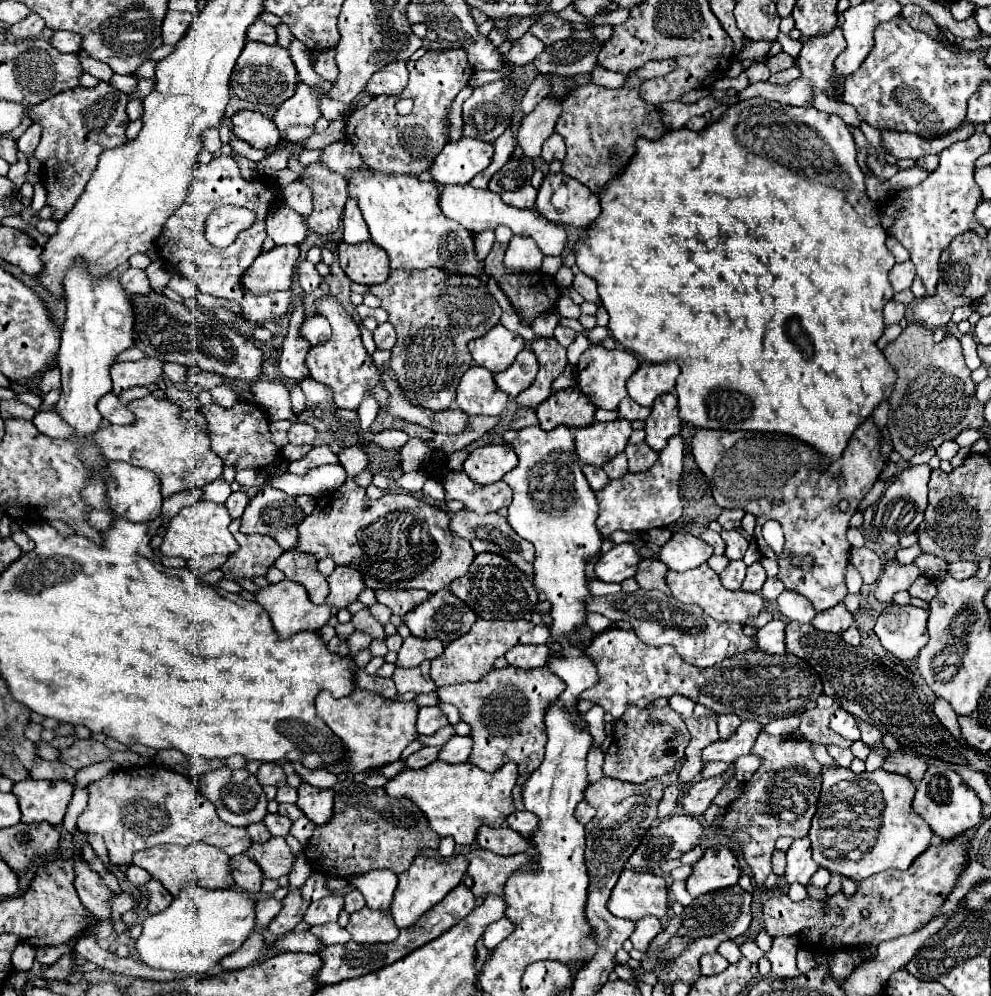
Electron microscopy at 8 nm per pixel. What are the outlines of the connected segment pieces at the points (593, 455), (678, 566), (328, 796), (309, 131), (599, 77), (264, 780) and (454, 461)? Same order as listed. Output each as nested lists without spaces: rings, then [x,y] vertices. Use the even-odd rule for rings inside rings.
[[[617,419],[611,423],[595,421],[589,427],[573,431],[575,451],[585,465],[601,467],[603,463],[625,451],[631,433],[631,423],[625,419]]]
[[[675,533],[671,541],[667,541],[659,549],[659,559],[671,571],[689,571],[695,569],[713,555],[713,547],[707,545],[703,539],[693,537],[689,533]]]
[[[309,783],[299,785],[299,809],[315,823],[323,825],[331,821],[333,815],[333,789],[319,789]]]
[[[291,127],[289,129],[289,133],[285,135],[289,141],[303,141],[303,139],[307,139],[307,137],[311,137],[315,133],[315,129],[313,127]]]
[[[597,65],[595,71],[591,73],[591,81],[595,81],[598,85],[602,85],[608,89],[616,89],[624,85],[623,75],[599,67],[599,65]]]
[[[277,763],[261,765],[257,771],[257,779],[261,785],[275,785],[275,787],[287,785],[287,777],[285,777],[281,765],[277,765]]]
[[[460,450],[455,453],[453,453],[450,458],[449,462],[447,461],[447,467],[449,467],[450,470],[453,471],[461,471],[462,470],[462,465],[469,456],[469,451],[465,450]]]

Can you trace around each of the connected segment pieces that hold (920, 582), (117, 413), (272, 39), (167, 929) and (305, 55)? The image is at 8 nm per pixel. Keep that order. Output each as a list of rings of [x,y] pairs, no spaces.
[[[921,575],[921,577],[917,577],[917,581],[911,585],[909,593],[911,593],[911,597],[919,597],[919,599],[925,599],[925,601],[931,601],[931,599],[935,597],[937,589],[935,589],[935,583],[933,583],[931,579],[927,579],[925,575]]]
[[[115,393],[103,395],[103,399],[97,403],[97,409],[113,425],[131,425],[135,419],[127,403],[123,403]]]
[[[257,19],[249,31],[247,31],[247,39],[251,41],[261,41],[261,43],[267,43],[267,45],[273,45],[277,43],[277,35],[275,35],[275,27],[263,23],[261,19]]]
[[[185,887],[181,895],[175,897],[165,911],[149,915],[143,921],[143,933],[135,941],[135,951],[137,951],[137,959],[153,969],[189,973],[189,975],[207,975],[209,971],[217,969],[223,957],[231,955],[243,945],[243,941],[253,931],[253,927],[255,927],[255,905],[239,889],[207,891],[205,887]]]
[[[293,39],[293,43],[289,45],[289,53],[291,53],[291,59],[296,67],[298,77],[303,83],[321,87],[323,91],[327,91],[331,87],[329,81],[319,79],[319,75],[313,71],[313,66],[310,61],[310,51],[301,41]]]

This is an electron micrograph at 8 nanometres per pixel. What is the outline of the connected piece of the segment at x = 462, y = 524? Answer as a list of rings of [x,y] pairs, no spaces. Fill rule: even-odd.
[[[457,511],[451,515],[451,521],[449,521],[449,527],[451,531],[455,531],[459,537],[467,539],[471,543],[471,547],[475,549],[475,553],[483,553],[483,551],[489,551],[489,553],[499,553],[503,555],[505,559],[509,559],[511,563],[515,563],[521,571],[525,571],[529,577],[533,573],[533,547],[531,543],[527,543],[525,539],[521,539],[519,535],[515,535],[515,531],[511,531],[511,525],[507,523],[507,519],[499,513],[487,513],[487,515],[475,515],[473,511]]]

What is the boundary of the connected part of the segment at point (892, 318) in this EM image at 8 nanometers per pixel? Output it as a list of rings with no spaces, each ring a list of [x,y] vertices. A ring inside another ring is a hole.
[[[889,301],[883,309],[883,317],[885,317],[885,325],[893,325],[893,323],[899,323],[905,315],[905,305],[901,303],[895,303],[895,301]]]

